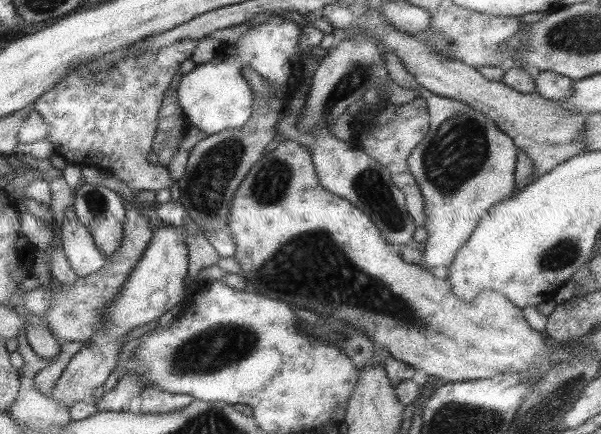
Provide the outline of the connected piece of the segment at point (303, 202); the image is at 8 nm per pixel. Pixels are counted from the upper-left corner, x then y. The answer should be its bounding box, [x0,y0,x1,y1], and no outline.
[228,140,551,383]

